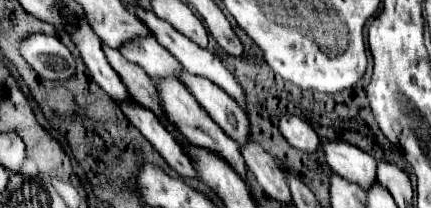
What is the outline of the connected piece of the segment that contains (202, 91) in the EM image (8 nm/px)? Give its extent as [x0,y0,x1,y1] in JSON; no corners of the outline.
[177,72,249,144]

